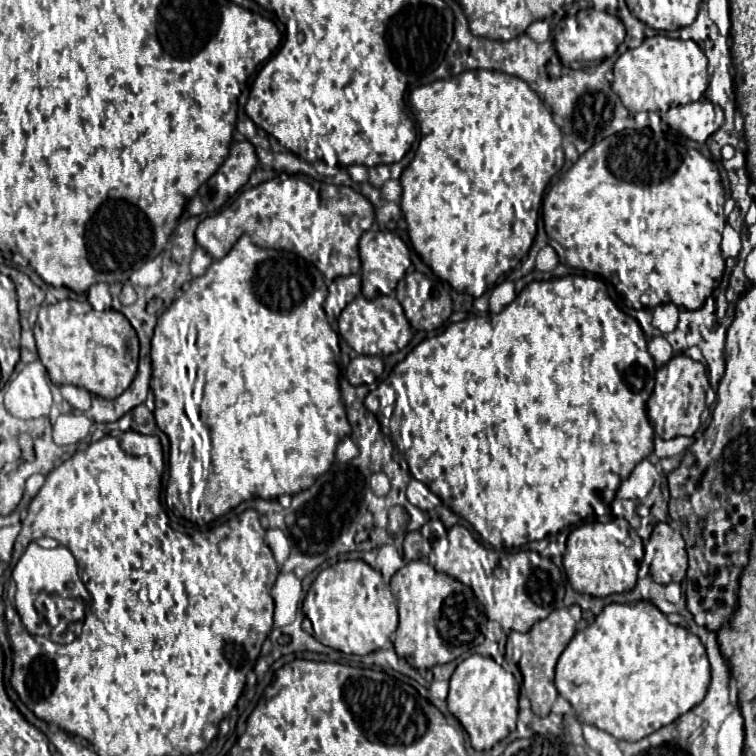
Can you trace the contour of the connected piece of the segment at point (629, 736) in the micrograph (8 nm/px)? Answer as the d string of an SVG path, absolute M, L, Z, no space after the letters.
M650 601L632 605L610 603L584 631L578 631L556 665L556 689L562 695L552 713L572 715L572 707L580 723L594 725L616 739L640 741L650 733L670 725L680 715L696 707L710 685L710 665L700 639L680 625L672 625L666 615Z

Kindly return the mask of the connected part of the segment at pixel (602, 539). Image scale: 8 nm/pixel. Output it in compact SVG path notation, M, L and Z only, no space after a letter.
M615 517L608 523L586 523L568 535L564 553L564 571L578 593L606 597L612 593L632 591L644 556L643 541L636 537L628 521Z

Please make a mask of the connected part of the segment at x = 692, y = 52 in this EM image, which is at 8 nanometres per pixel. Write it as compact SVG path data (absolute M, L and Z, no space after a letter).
M648 37L638 49L630 49L614 65L612 89L630 111L668 111L670 105L686 105L704 97L708 89L708 59L694 41Z

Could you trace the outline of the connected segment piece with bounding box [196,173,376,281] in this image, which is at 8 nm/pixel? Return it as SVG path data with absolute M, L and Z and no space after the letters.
M280 174L272 181L260 183L226 207L224 211L206 217L196 229L196 243L212 257L222 259L240 235L248 233L256 245L266 249L292 251L314 263L328 281L354 275L360 271L358 241L374 223L374 207L352 187L328 185L308 175Z

